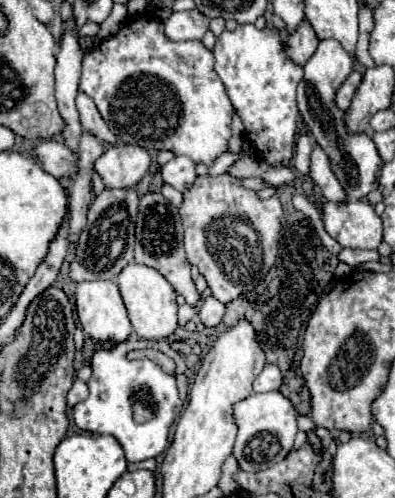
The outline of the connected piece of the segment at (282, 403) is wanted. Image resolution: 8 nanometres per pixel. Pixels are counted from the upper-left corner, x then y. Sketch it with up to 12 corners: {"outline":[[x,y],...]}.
{"outline":[[281,392],[233,406],[239,470],[261,472],[293,448],[297,414]]}

